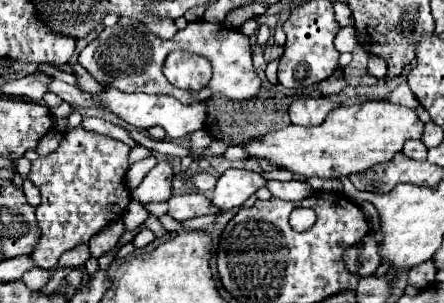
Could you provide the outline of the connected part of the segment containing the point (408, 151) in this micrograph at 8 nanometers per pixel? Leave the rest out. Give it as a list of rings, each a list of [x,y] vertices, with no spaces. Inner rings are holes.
[[[406,140],[404,144],[404,154],[412,160],[426,160],[426,146],[422,144],[422,140]]]

